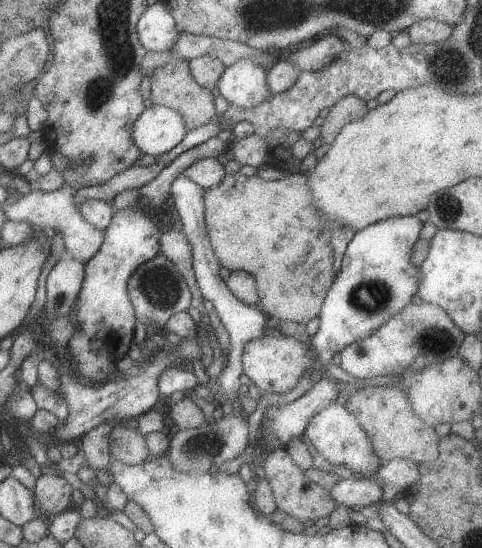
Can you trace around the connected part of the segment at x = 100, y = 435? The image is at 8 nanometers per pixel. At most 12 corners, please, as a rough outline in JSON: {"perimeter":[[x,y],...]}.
{"perimeter":[[119,421],[100,423],[78,441],[92,471],[109,465],[109,433]]}

